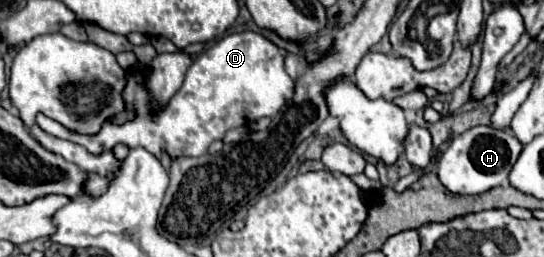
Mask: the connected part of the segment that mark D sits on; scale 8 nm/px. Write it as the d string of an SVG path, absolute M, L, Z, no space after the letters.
M255 31L233 33L211 43L209 49L195 57L187 69L183 87L161 107L153 105L151 93L145 85L145 75L141 71L129 73L125 77L127 83L123 87L123 101L125 109L135 113L131 121L119 125L115 117L111 117L95 135L75 133L43 113L37 115L35 123L45 133L55 135L57 139L79 143L93 155L101 155L103 151L111 151L117 143L123 143L129 149L145 147L157 159L163 153L167 153L171 159L201 157L209 145L217 139L223 139L229 129L249 125L261 117L275 117L287 99L293 97L295 81L285 71L285 57L285 49L277 47L273 41Z

